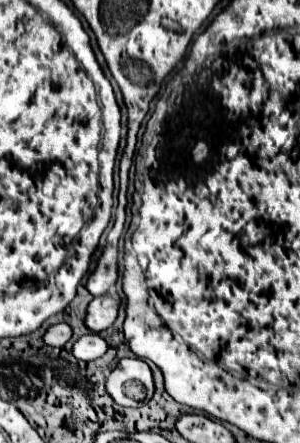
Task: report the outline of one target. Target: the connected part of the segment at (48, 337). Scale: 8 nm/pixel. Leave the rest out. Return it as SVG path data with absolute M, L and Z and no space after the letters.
M57 323L57 325L51 325L45 335L43 335L43 341L51 347L63 347L69 339L71 339L73 331L67 323Z

